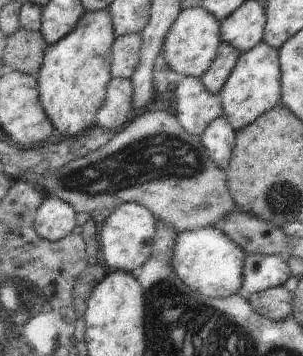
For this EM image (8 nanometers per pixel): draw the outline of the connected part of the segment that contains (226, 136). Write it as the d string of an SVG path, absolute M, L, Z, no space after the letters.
M226 117L214 119L201 134L201 142L208 151L208 156L221 168L226 170L235 145L236 131Z

